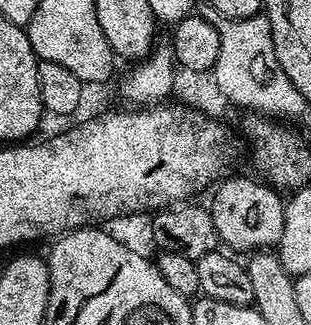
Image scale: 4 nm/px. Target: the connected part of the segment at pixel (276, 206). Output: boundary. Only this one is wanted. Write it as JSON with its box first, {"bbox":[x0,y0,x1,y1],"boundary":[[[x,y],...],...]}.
{"bbox":[210,175,285,253],"boundary":[[[236,175],[228,180],[225,178],[215,188],[216,196],[213,197],[212,203],[210,202],[216,238],[232,253],[240,253],[236,251],[255,253],[272,249],[279,244],[282,237],[285,200],[281,192],[269,186],[268,183],[259,178],[253,178],[247,179],[244,175]]]}

